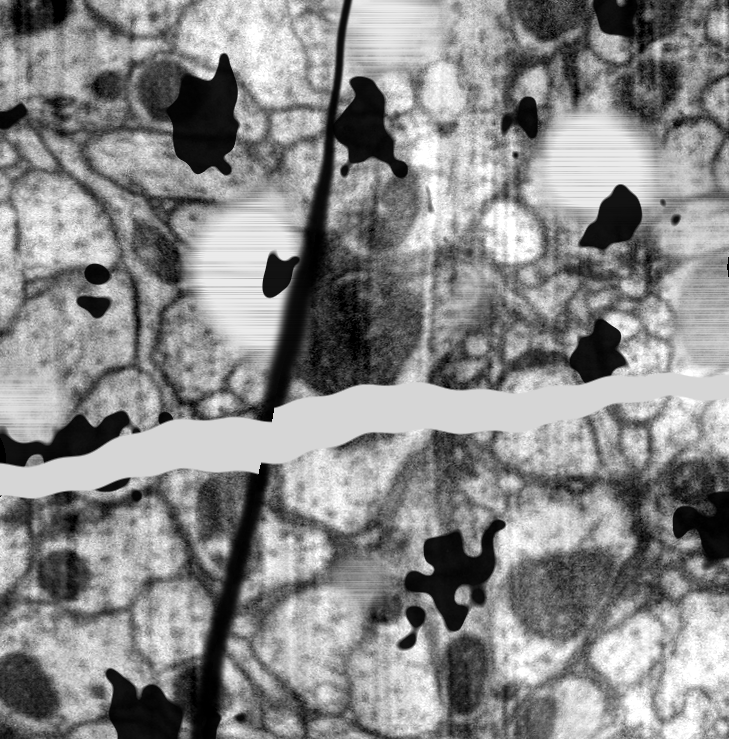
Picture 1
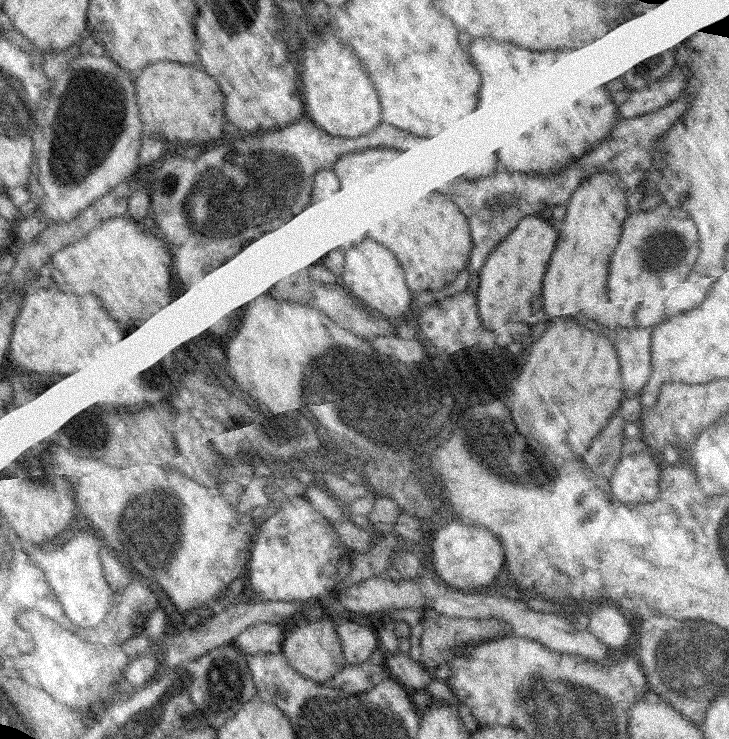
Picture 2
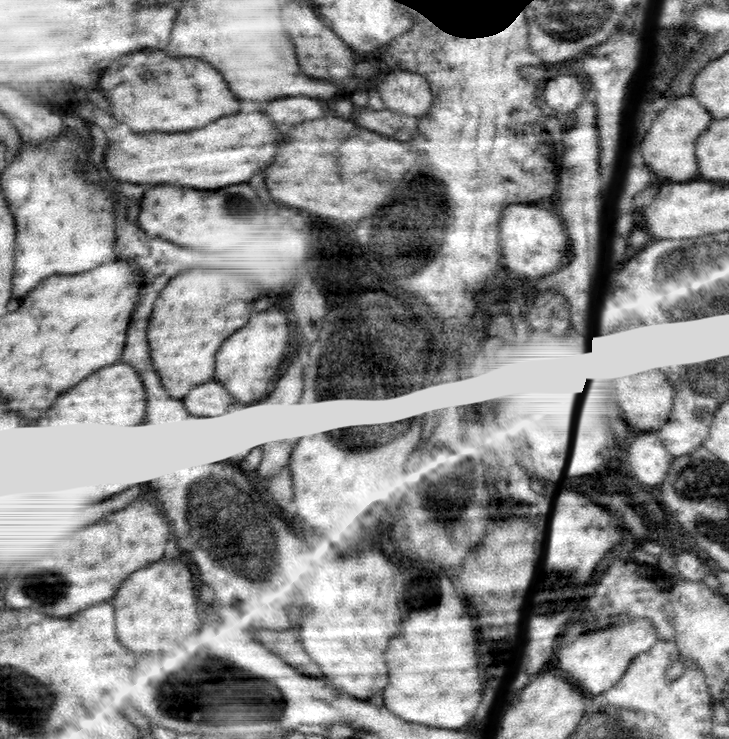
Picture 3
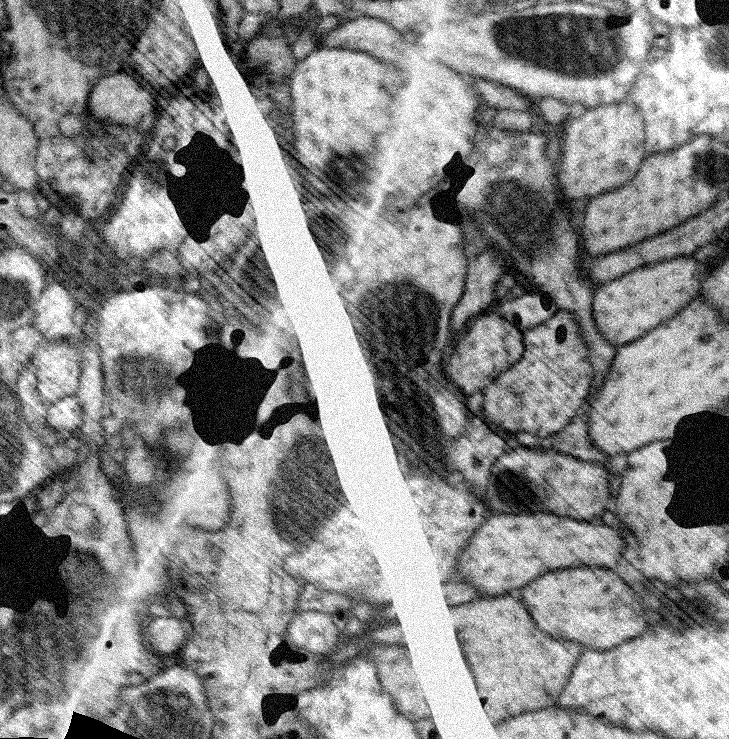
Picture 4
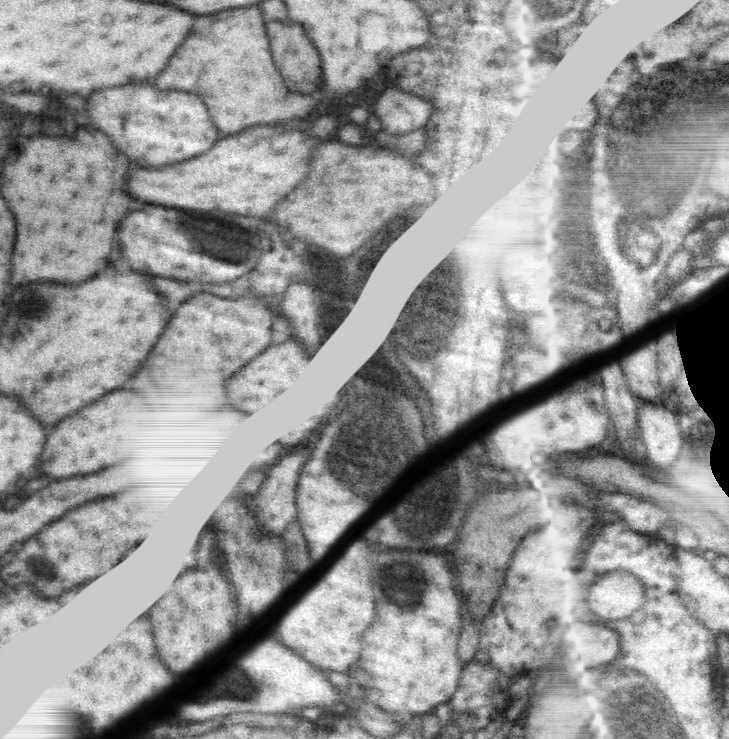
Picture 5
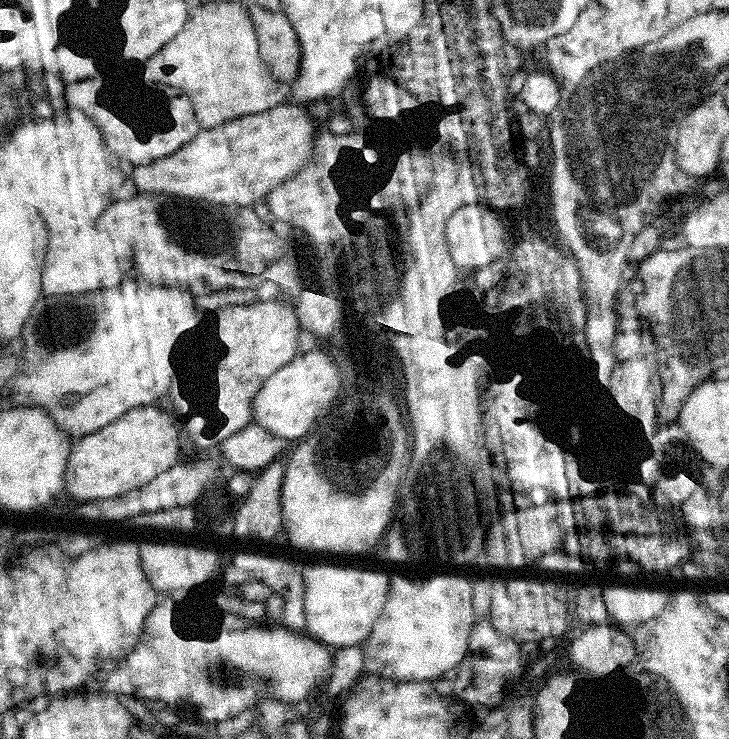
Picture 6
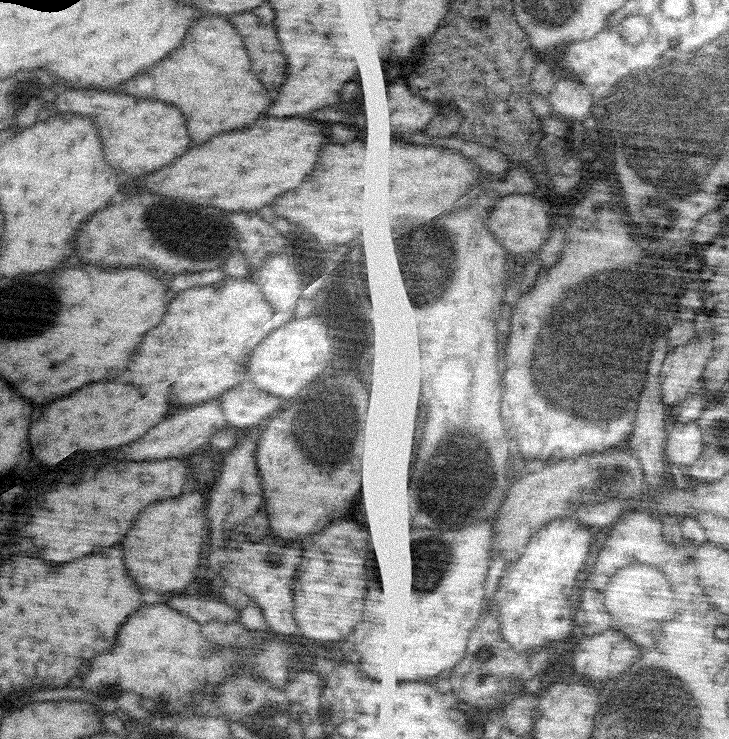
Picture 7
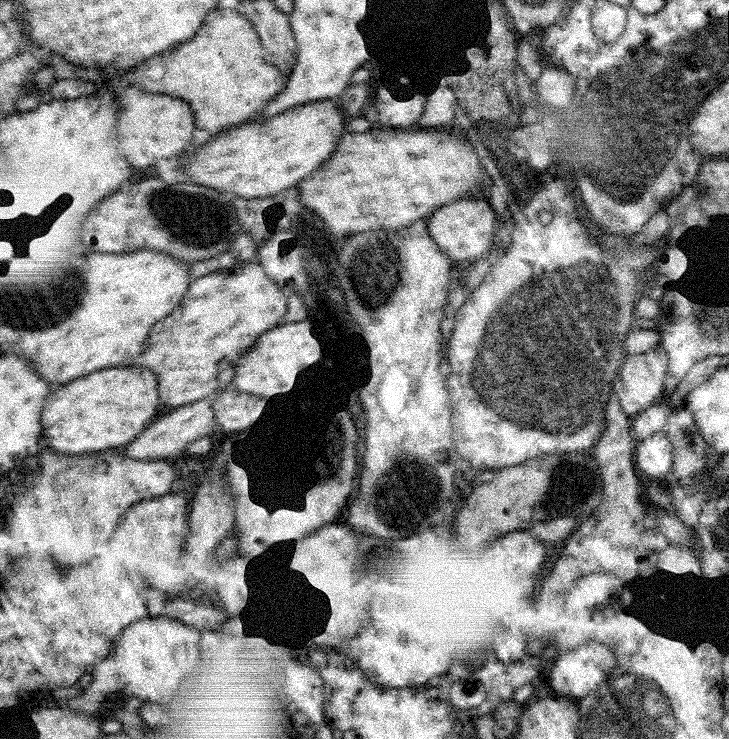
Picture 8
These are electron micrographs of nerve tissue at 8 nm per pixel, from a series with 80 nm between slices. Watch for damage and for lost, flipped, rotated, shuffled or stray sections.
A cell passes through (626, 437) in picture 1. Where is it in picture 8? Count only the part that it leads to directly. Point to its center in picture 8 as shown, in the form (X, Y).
(654, 456)

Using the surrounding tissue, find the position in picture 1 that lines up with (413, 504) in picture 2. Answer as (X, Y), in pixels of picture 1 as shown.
(466, 289)

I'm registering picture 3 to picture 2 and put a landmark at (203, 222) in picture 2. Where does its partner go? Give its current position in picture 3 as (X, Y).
(270, 557)

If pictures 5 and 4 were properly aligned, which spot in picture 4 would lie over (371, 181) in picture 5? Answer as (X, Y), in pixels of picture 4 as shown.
(337, 567)

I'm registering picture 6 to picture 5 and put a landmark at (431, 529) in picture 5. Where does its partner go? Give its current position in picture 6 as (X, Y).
(448, 553)

